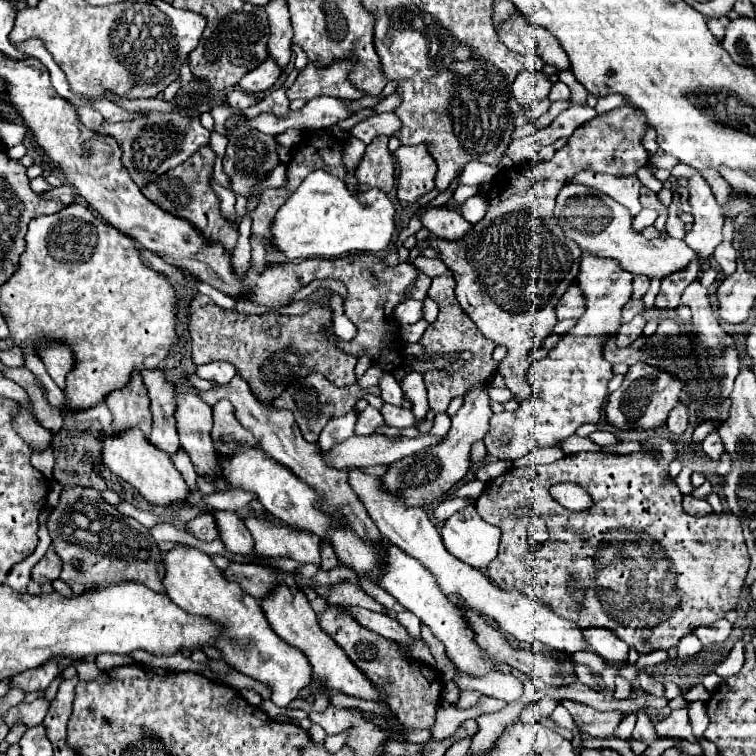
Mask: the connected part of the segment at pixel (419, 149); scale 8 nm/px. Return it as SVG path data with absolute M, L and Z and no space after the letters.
M427 144L401 146L397 150L397 160L401 166L397 198L401 202L417 202L435 188L437 166Z

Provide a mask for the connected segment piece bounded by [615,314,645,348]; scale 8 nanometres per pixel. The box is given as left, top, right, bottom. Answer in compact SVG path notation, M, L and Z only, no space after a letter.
M637 314L631 322L621 324L619 332L615 334L615 342L617 342L617 346L623 348L623 346L629 346L631 342L635 342L635 340L641 336L643 326L645 326L645 318L643 318L643 314Z

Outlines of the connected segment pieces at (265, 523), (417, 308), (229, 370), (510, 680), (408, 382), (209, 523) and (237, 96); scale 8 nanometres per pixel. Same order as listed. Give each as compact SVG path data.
M249 516L245 526L251 532L255 546L253 552L261 558L293 558L301 564L319 564L319 538L301 530L291 530L291 526L271 522L265 518Z
M405 300L395 308L395 318L399 320L401 326L405 324L415 324L423 320L423 302L421 300Z
M209 362L203 366L197 366L197 376L217 382L217 384L227 384L233 376L237 374L235 366L229 362Z
M491 672L485 678L469 678L465 674L459 674L457 686L461 690L479 690L483 696L493 696L505 702L523 698L523 682L513 674Z
M409 372L401 378L399 382L405 398L411 400L411 410L415 414L417 420L423 420L429 412L429 404L427 404L427 392L425 392L425 384L423 384L423 374L417 372Z
M211 512L201 514L201 516L193 518L191 522L187 522L187 532L191 532L195 538L205 540L205 542L211 542L211 540L215 540L219 536L217 522L215 522L215 516Z
M239 88L231 90L231 92L227 94L227 98L225 98L225 100L227 100L231 106L239 108L239 110L245 110L245 108L255 106L255 104L259 104L259 102L261 102L261 98L259 98L259 96L253 96L253 94L243 92L243 90L239 90Z

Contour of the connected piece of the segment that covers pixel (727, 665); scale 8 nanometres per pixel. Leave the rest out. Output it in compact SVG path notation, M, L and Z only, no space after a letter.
M737 642L735 646L733 646L733 650L729 652L729 656L717 666L717 674L723 678L723 680L727 680L729 676L735 676L739 670L741 670L741 666L743 666L743 642Z

